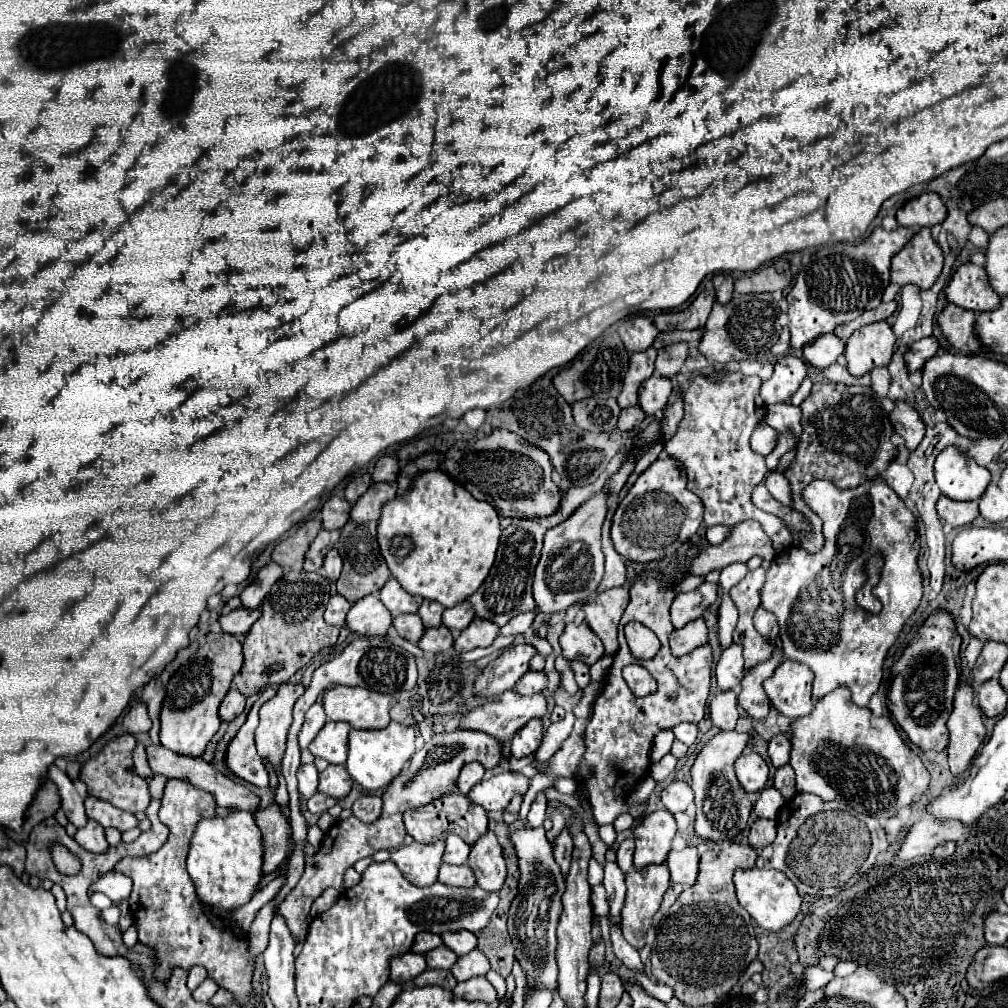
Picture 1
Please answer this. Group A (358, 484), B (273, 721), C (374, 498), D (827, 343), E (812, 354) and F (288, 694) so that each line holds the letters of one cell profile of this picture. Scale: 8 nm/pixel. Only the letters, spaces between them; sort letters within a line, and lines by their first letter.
A
B F
C
D E

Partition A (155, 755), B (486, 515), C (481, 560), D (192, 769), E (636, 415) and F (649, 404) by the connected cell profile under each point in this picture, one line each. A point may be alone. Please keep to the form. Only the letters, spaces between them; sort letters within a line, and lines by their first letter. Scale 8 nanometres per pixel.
A D
B C
E
F

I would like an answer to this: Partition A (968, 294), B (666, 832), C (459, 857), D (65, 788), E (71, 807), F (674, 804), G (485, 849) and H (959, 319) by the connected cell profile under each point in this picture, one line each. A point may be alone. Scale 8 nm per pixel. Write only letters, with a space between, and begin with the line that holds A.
A
B
C
D E
F
G
H

